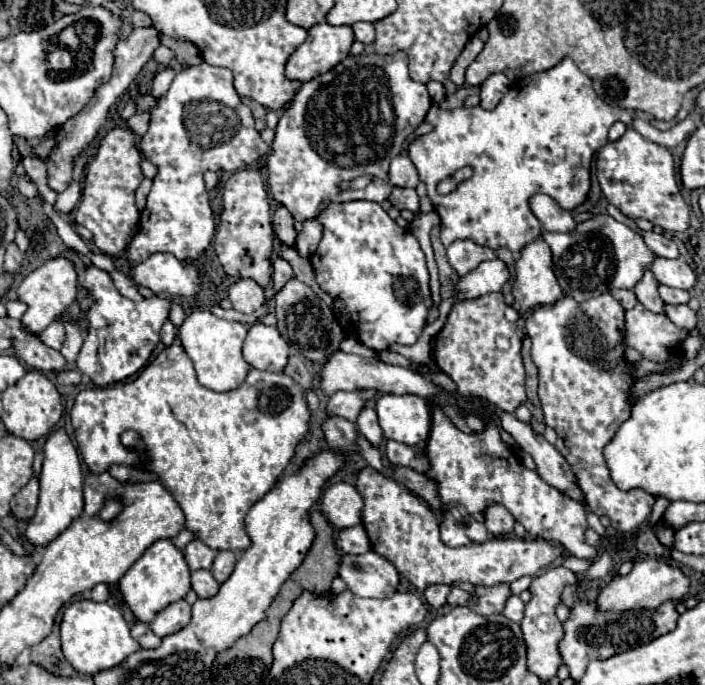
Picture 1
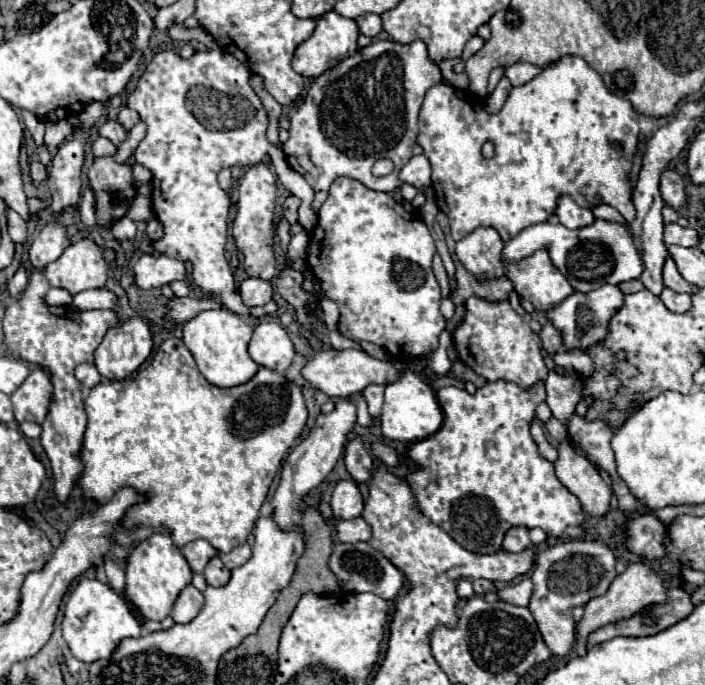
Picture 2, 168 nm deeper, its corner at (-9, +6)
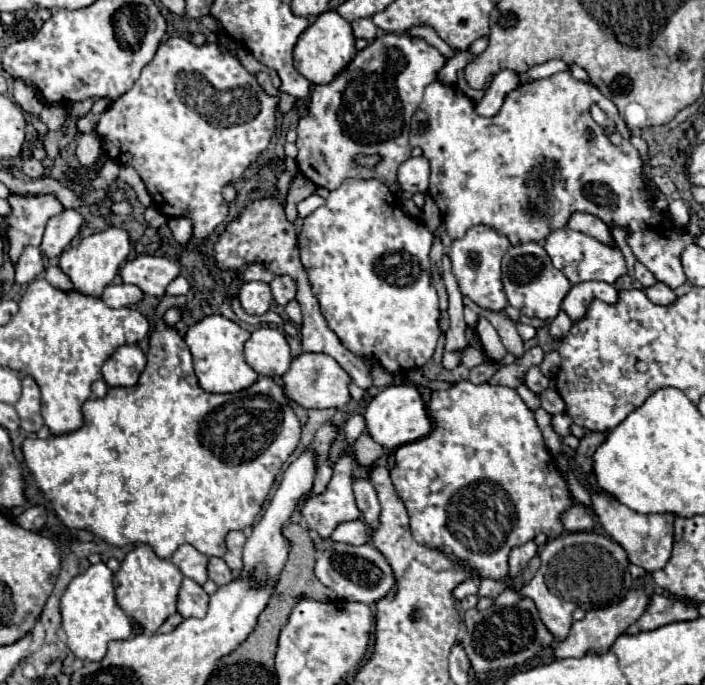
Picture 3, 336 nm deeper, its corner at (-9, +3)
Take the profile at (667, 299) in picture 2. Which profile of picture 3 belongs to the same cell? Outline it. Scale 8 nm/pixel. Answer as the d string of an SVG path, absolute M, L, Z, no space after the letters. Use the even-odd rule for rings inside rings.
M656 283L656 285L652 285L652 287L646 287L644 293L646 293L646 297L652 299L656 305L674 303L674 299L676 299L676 293L674 293L668 285L664 285L664 283Z

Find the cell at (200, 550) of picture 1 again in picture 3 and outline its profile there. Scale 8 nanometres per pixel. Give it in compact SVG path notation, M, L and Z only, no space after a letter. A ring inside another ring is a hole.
M192 545L178 547L176 553L170 557L170 561L182 571L184 577L190 577L190 579L194 579L200 585L208 579L208 575L206 575L208 557L202 555L200 551L196 551Z

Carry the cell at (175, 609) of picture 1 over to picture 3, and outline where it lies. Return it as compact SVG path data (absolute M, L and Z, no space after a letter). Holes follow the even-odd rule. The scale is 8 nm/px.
M184 579L180 593L178 593L178 613L188 619L188 617L204 617L208 611L208 593L194 583L192 579Z

